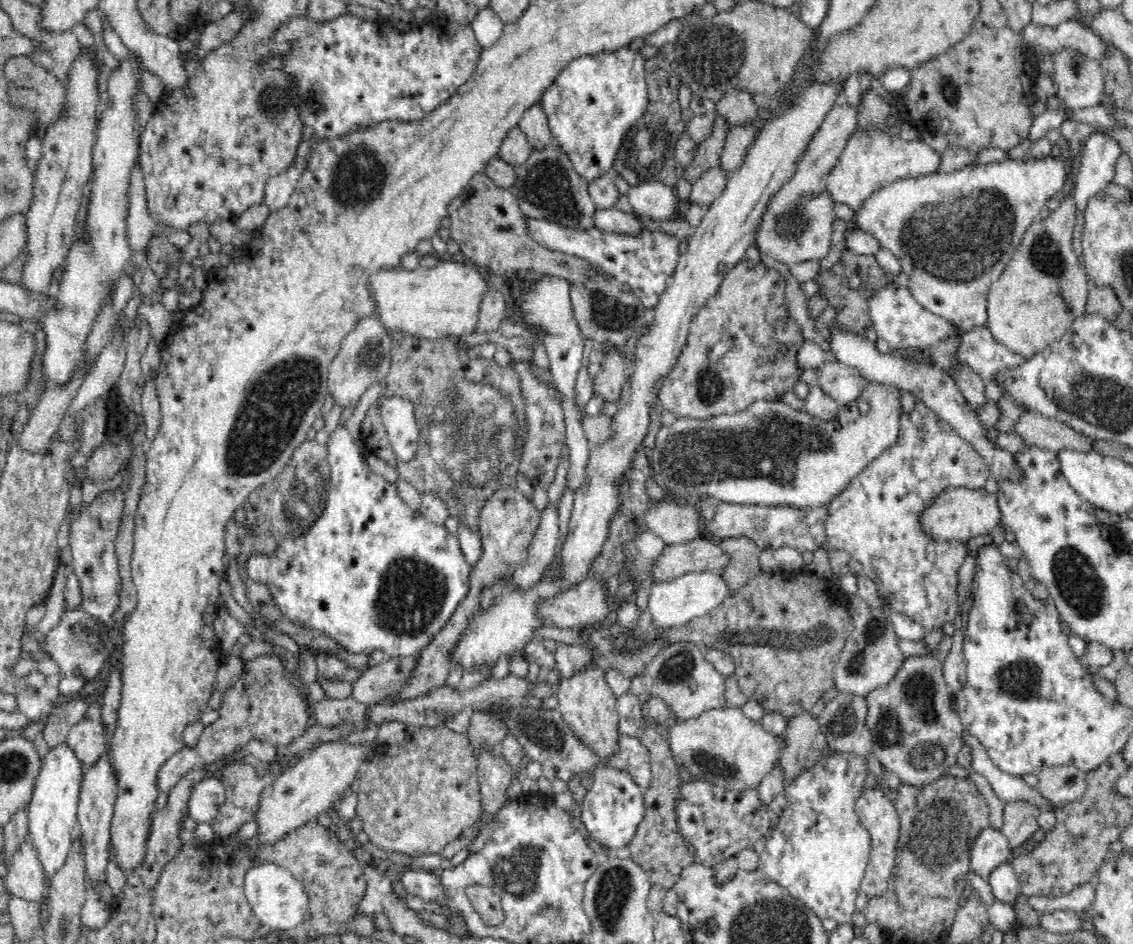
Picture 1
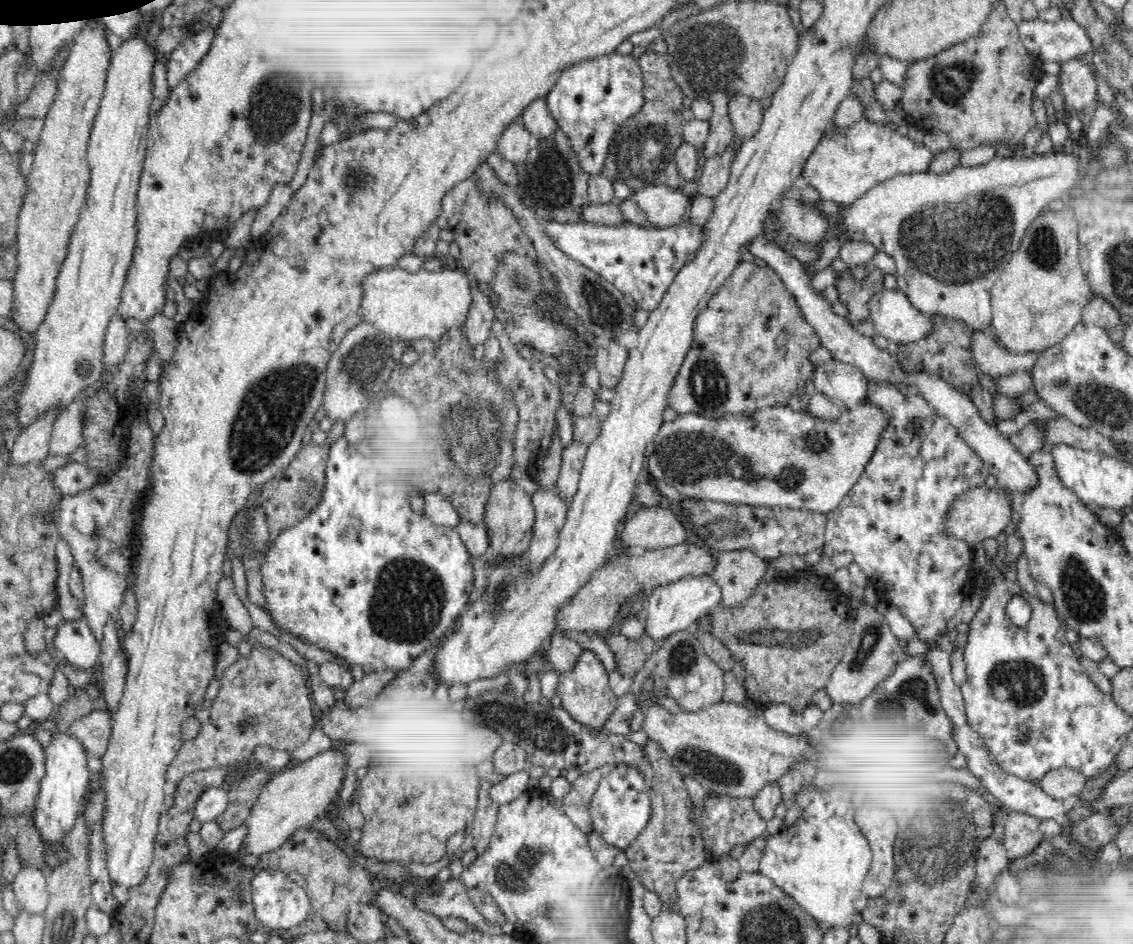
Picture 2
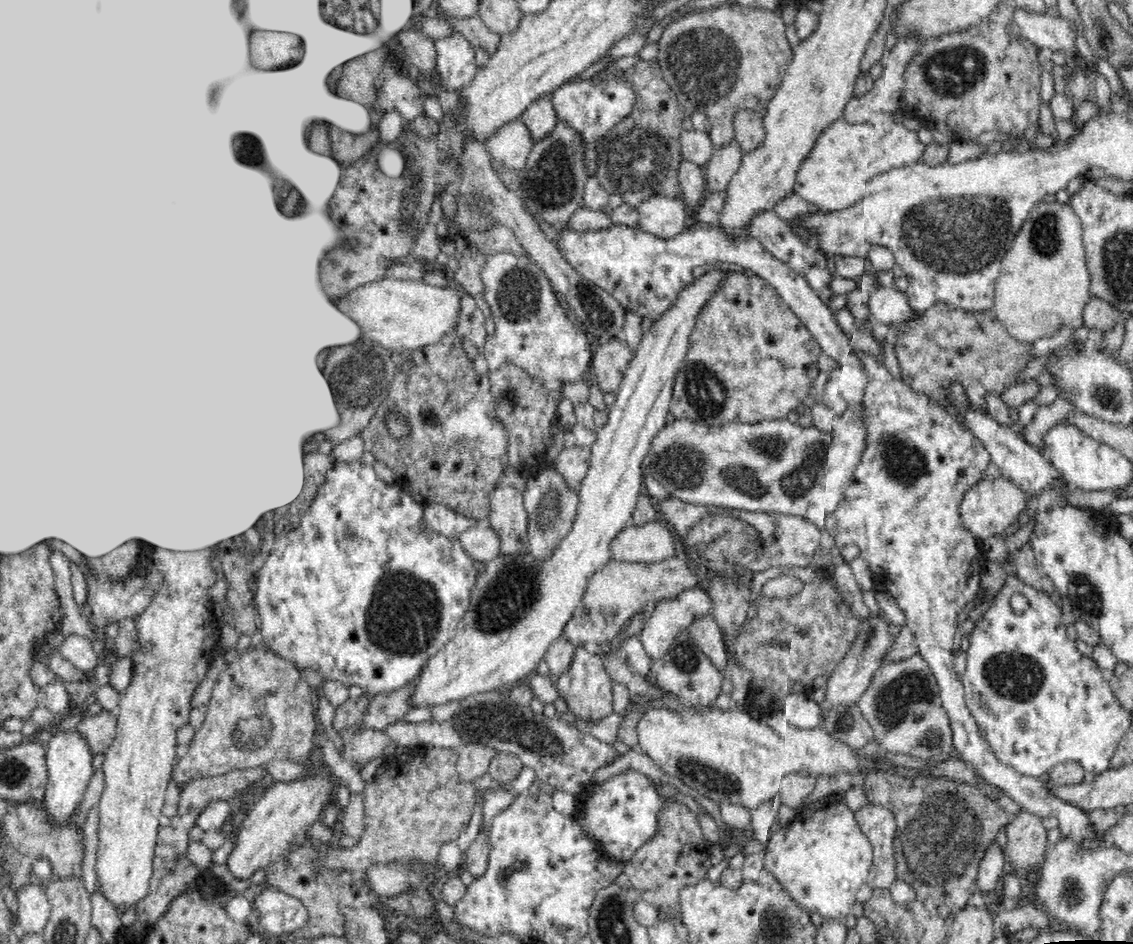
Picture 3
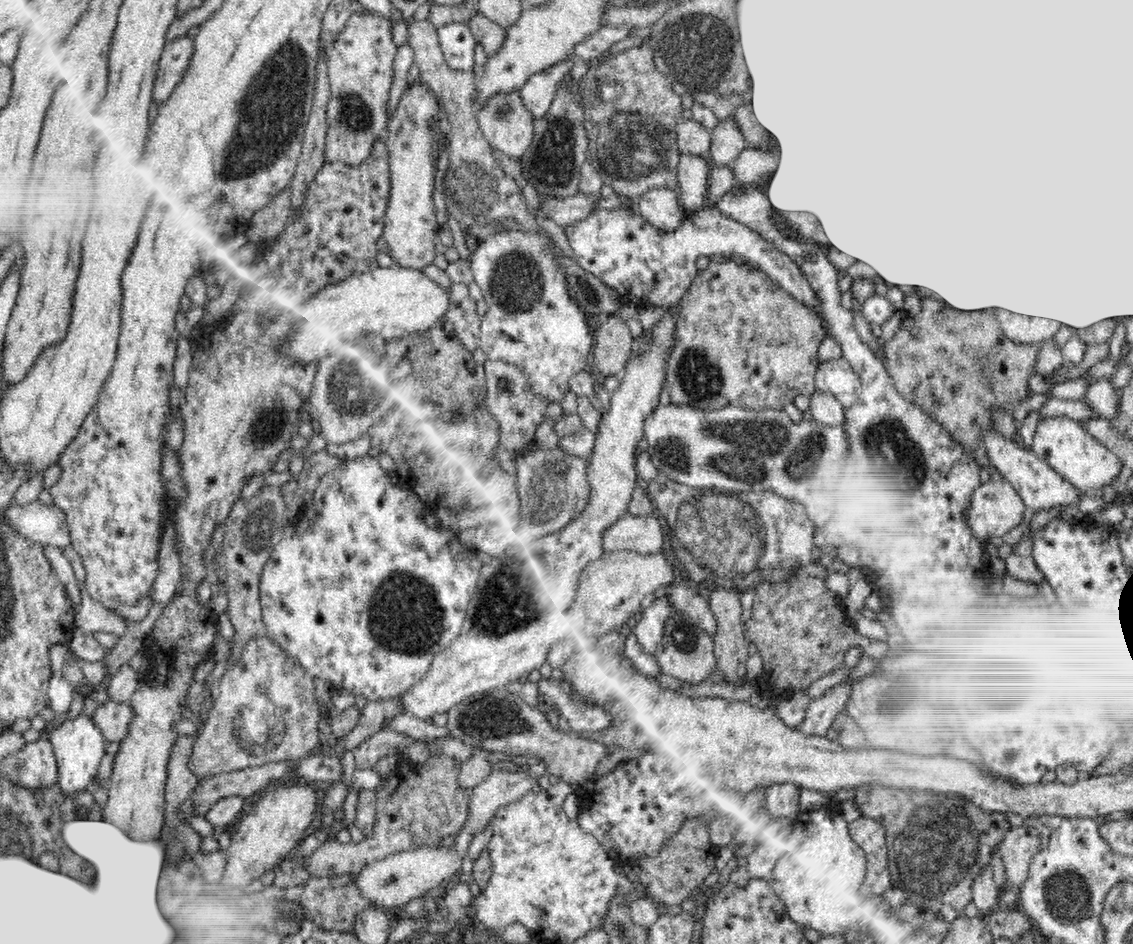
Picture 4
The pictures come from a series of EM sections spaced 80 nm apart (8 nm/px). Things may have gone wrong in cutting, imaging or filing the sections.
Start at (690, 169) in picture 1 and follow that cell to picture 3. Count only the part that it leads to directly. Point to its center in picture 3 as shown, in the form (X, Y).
(727, 59)

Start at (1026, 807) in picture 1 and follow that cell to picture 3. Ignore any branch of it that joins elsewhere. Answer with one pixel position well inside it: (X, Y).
(1027, 844)

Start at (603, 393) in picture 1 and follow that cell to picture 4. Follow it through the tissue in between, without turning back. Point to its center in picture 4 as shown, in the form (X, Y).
(614, 342)

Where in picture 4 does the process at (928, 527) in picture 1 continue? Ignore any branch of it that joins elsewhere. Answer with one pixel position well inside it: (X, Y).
(996, 508)

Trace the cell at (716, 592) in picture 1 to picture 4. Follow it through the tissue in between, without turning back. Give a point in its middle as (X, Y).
(650, 630)

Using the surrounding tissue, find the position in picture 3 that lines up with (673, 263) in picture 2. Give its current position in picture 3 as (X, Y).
(672, 271)

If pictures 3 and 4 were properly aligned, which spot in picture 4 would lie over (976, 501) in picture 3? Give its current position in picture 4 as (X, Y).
(971, 504)

